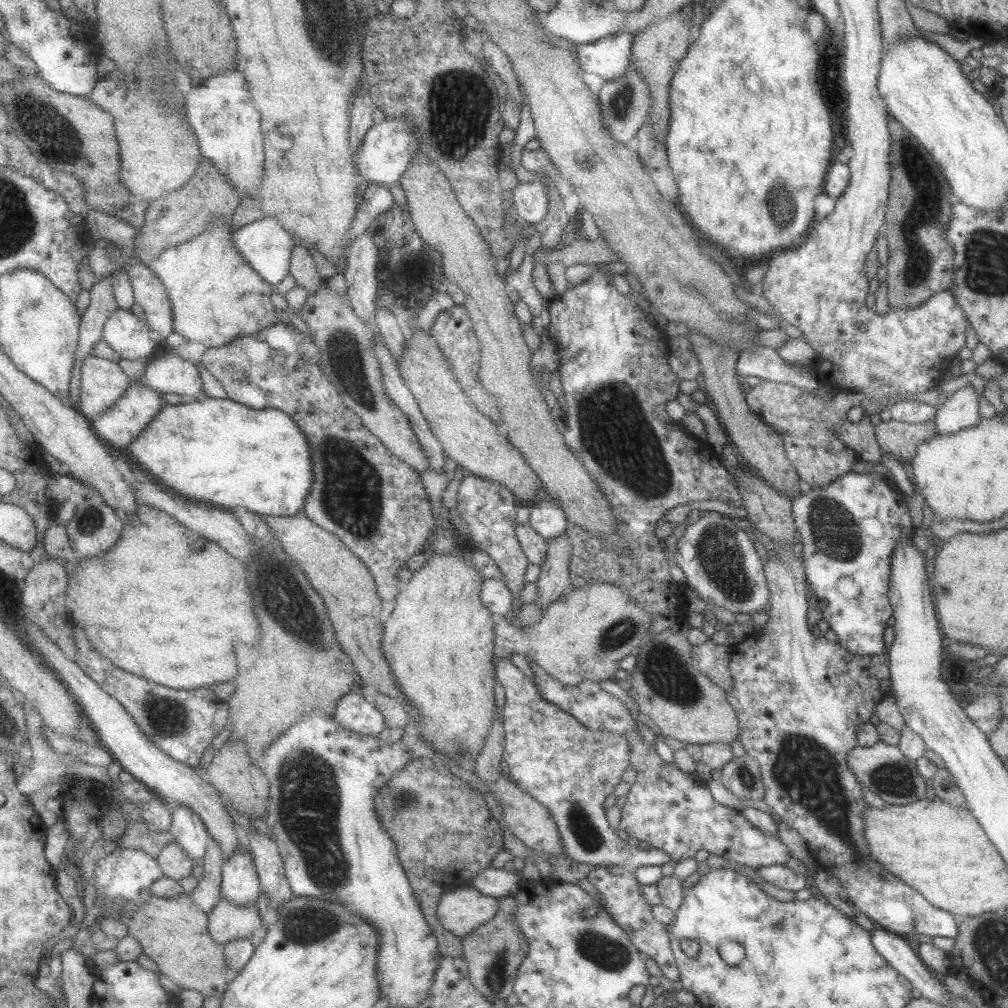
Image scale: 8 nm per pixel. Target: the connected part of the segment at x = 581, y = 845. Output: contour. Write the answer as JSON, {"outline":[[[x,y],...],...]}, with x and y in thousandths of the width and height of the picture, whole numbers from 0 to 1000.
{"outline":[[[493,651],[491,660],[495,676],[502,683],[502,764],[520,785],[546,802],[556,817],[563,848],[572,855],[625,862],[669,857],[658,843],[628,843],[603,816],[598,797],[618,775],[626,756],[622,730],[579,720],[571,709],[540,692],[531,675],[505,653]]]}

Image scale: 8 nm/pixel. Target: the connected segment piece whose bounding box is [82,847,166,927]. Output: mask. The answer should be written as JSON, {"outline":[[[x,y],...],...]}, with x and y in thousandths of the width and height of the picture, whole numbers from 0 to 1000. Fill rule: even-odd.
{"outline":[[[115,841],[107,849],[101,851],[95,861],[93,879],[95,879],[97,892],[93,901],[85,907],[81,920],[88,920],[99,909],[112,908],[129,894],[139,894],[139,887],[143,883],[151,883],[152,879],[165,870],[158,852],[150,849],[145,843],[134,841]]]}

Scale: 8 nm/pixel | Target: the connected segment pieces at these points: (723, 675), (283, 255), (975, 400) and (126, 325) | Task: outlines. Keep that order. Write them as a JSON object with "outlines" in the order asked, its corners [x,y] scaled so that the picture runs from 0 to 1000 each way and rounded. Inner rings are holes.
{"outlines":[[[[702,634],[688,645],[688,657],[692,663],[702,670],[708,679],[722,687],[727,683],[727,673],[723,662],[723,653],[726,641],[719,637],[709,639]]],[[[268,213],[261,217],[256,217],[251,221],[241,224],[236,231],[233,232],[233,244],[241,252],[242,257],[246,257],[246,261],[262,274],[266,281],[270,281],[273,285],[281,278],[286,276],[286,272],[290,272],[292,245],[298,243],[295,236],[278,220],[274,213]]],[[[962,381],[946,389],[944,394],[930,405],[926,430],[944,431],[970,423],[973,418],[970,409],[972,397],[974,392]]],[[[119,306],[107,318],[104,338],[123,356],[148,359],[157,345],[157,338],[149,333],[151,328],[147,318]]]]}

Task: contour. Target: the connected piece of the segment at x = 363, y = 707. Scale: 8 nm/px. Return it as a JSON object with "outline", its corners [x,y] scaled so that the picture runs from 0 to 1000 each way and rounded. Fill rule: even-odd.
{"outline":[[[356,683],[344,688],[335,699],[335,706],[331,709],[339,720],[344,720],[357,728],[373,729],[375,731],[384,723],[384,711],[373,698],[365,696]]]}

